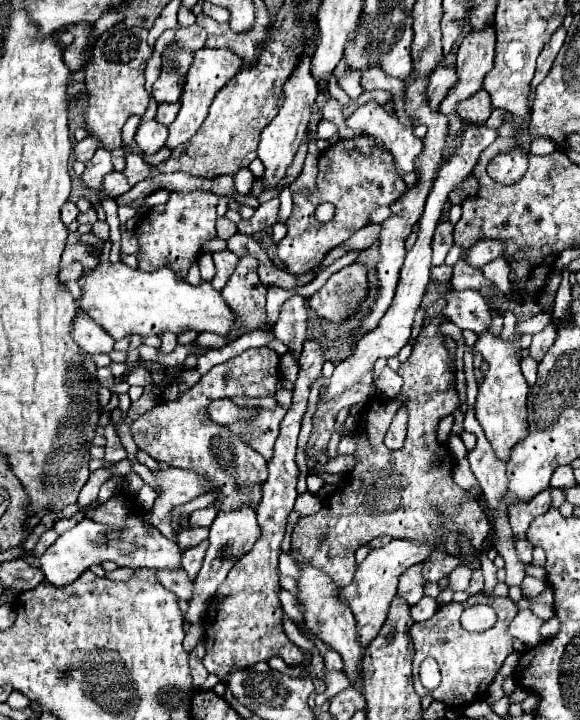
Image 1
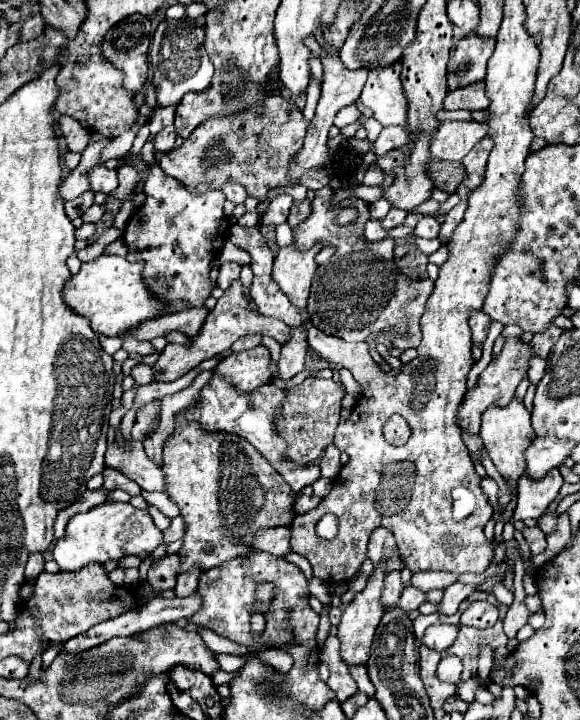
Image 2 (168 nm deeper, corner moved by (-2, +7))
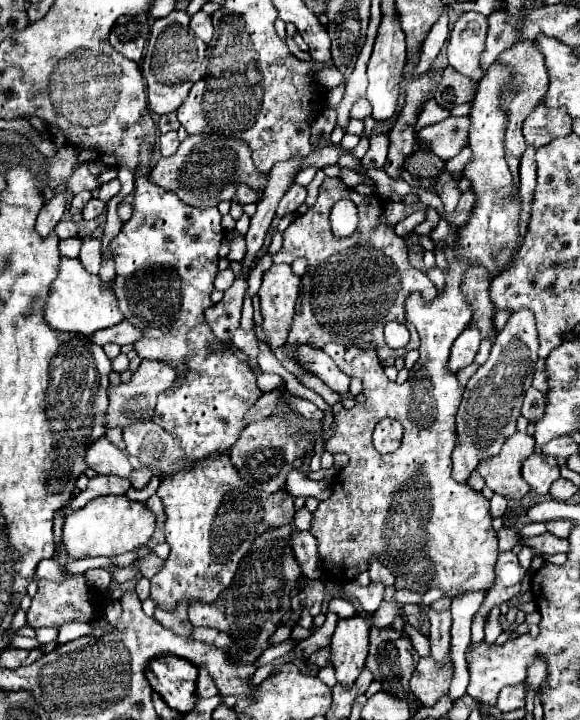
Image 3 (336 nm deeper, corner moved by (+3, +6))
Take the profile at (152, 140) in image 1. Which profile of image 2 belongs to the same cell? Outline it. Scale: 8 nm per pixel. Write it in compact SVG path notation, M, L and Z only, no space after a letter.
M162 129L156 137L154 137L154 149L160 151L160 153L166 153L174 147L174 141L176 141L176 133L174 131L168 131L168 129Z

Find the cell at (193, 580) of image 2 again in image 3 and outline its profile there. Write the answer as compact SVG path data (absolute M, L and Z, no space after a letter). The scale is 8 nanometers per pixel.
M181 602L181 606L177 606L175 612L165 612L165 610L157 608L153 618L155 618L161 626L165 626L165 628L173 630L175 634L179 634L179 636L191 640L193 624L189 622L189 616L187 616L187 604L185 604L185 602Z

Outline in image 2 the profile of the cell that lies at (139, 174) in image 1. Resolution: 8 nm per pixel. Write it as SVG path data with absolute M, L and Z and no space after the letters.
M126 161L118 169L118 181L120 181L120 185L118 185L118 189L116 189L116 193L112 197L128 199L132 195L134 187L136 187L136 183L138 183L138 169L130 161Z

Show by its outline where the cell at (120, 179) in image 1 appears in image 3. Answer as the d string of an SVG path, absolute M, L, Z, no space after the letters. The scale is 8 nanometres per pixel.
M87 164L79 166L79 168L75 170L75 174L65 182L65 188L67 188L71 194L77 194L77 192L81 192L81 190L93 192L97 186L99 186L99 182L97 182L97 178L89 172Z

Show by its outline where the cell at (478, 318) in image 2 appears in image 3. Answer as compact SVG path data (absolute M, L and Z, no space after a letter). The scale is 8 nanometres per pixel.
M467 328L463 334L459 334L457 342L453 342L447 368L451 372L459 372L461 368L469 366L479 350L479 344L481 344L481 334L475 328Z

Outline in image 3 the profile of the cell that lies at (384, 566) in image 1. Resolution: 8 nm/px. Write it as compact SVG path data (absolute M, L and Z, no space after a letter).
M363 616L339 620L331 638L331 664L337 682L351 688L365 666L369 650L369 624Z

